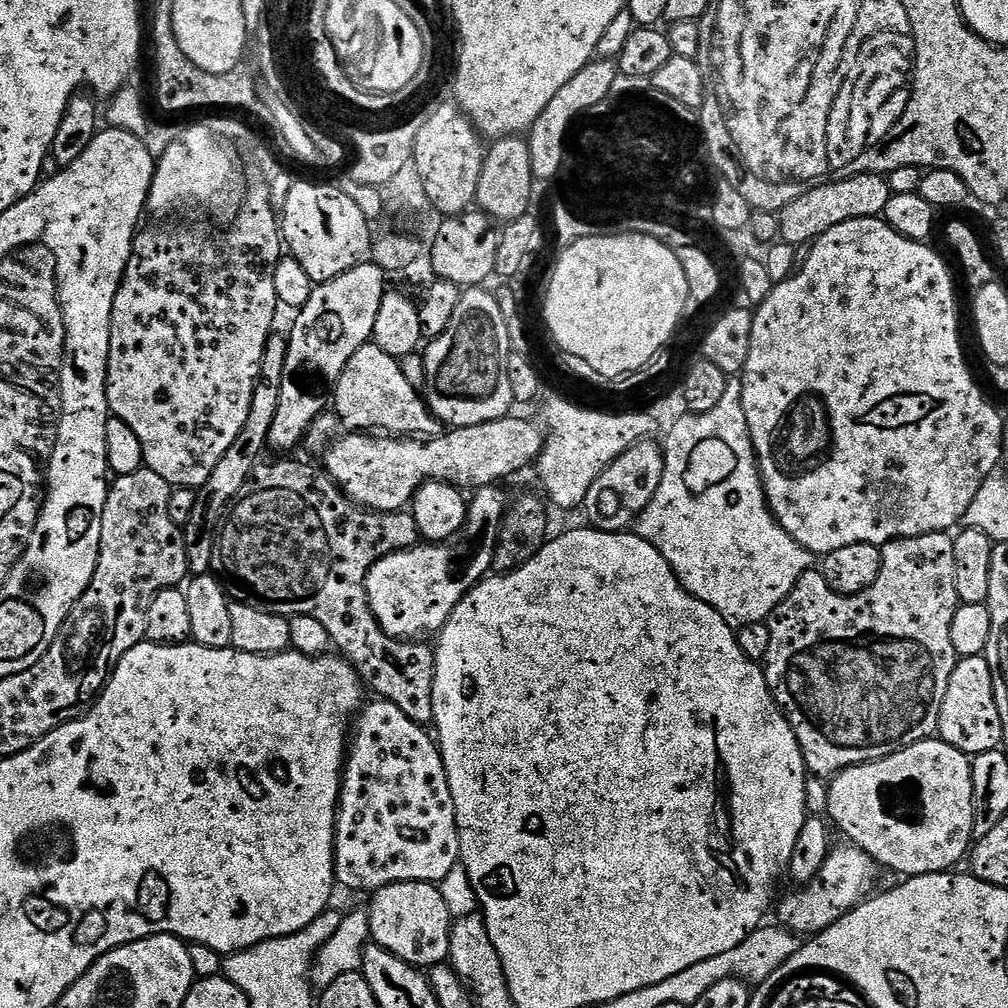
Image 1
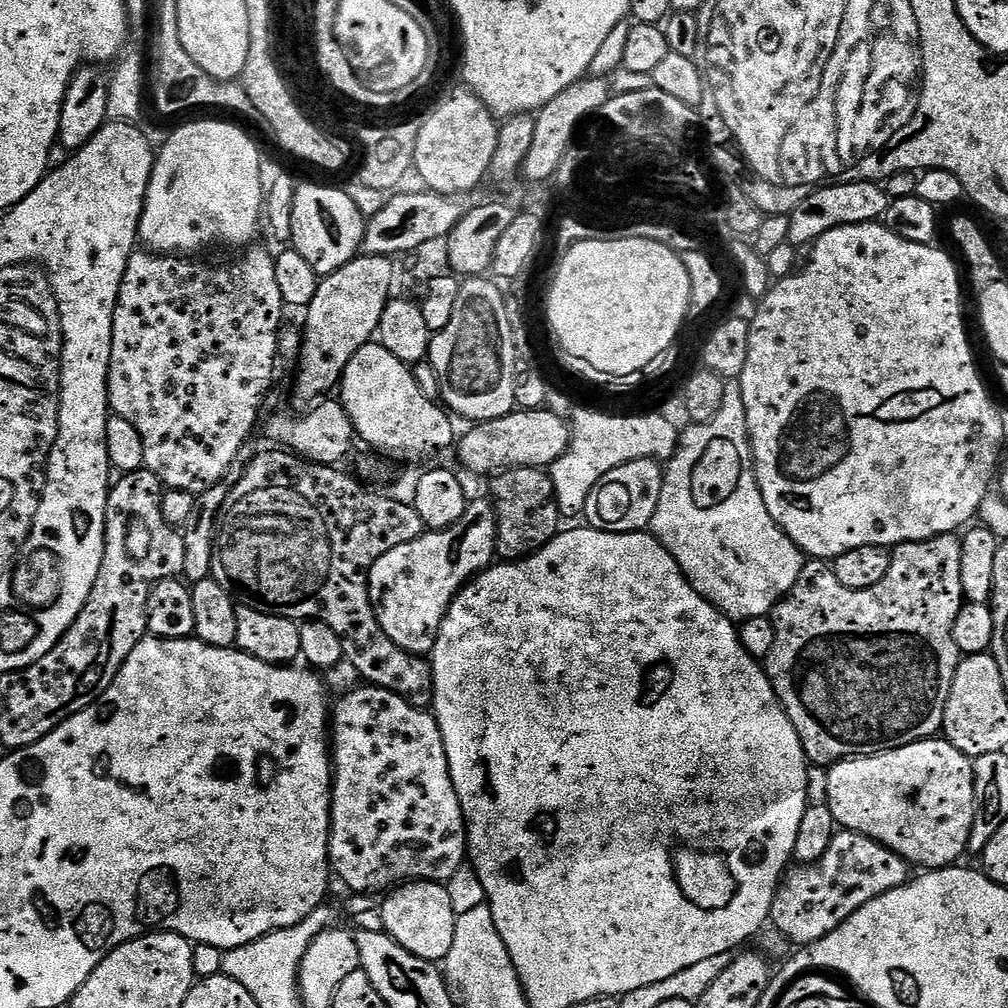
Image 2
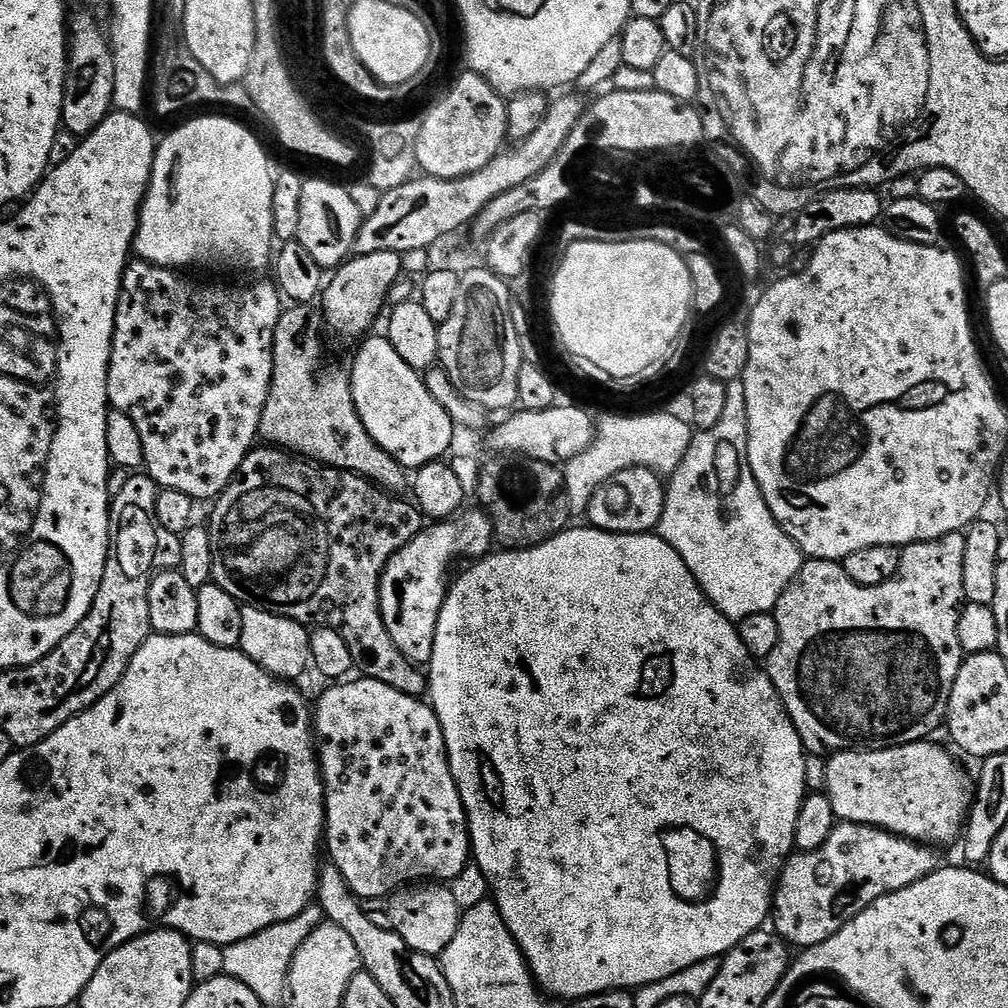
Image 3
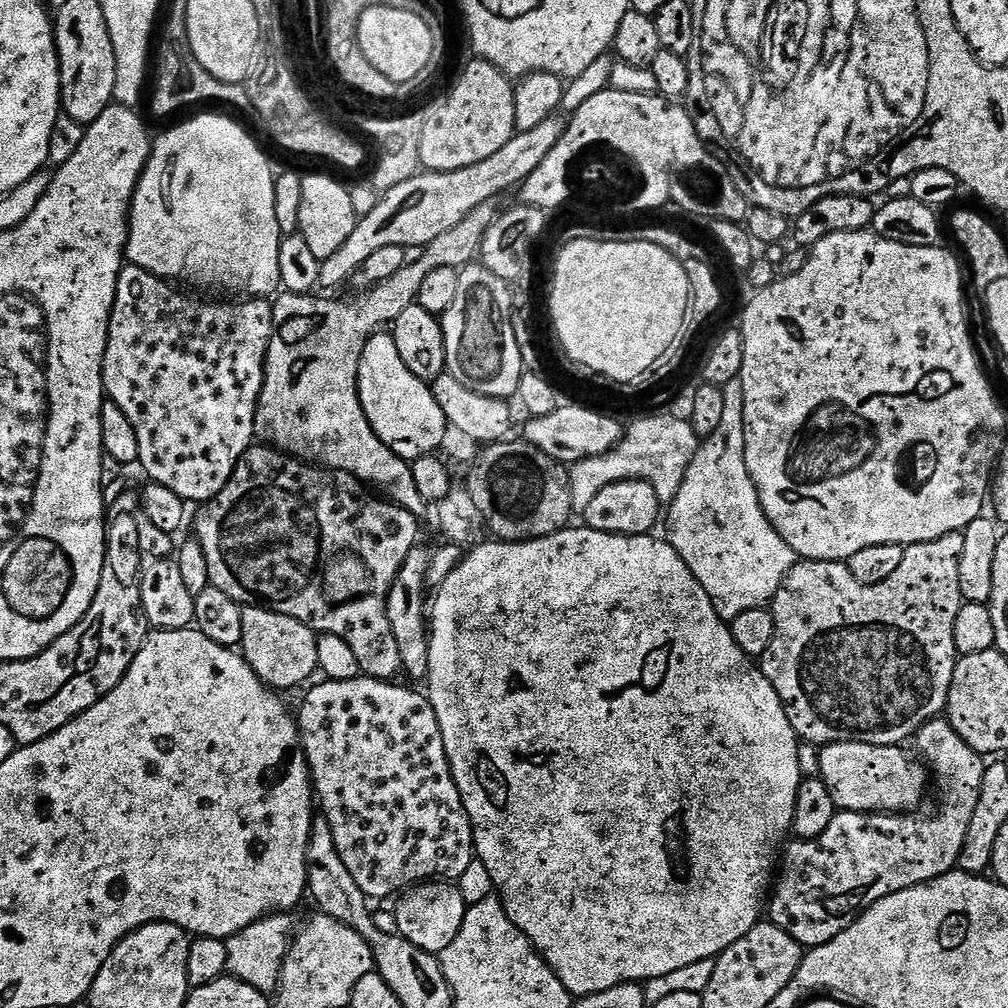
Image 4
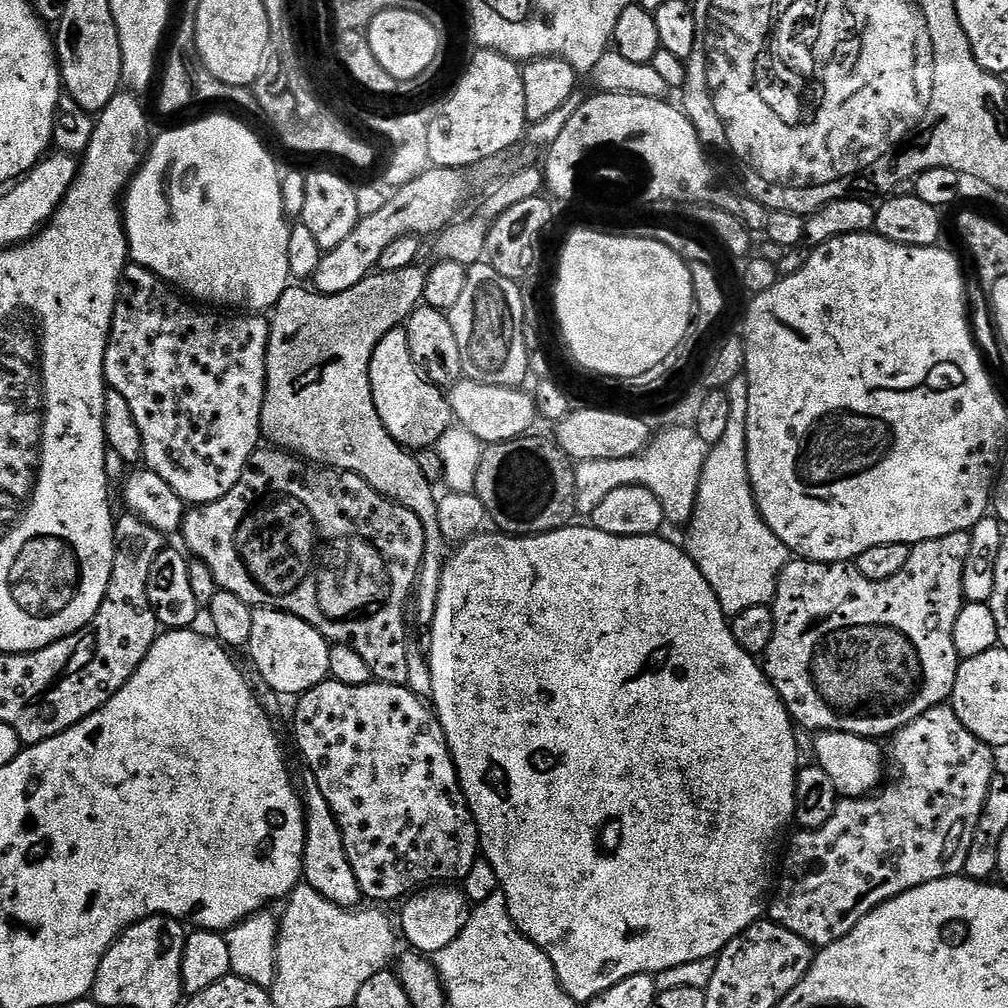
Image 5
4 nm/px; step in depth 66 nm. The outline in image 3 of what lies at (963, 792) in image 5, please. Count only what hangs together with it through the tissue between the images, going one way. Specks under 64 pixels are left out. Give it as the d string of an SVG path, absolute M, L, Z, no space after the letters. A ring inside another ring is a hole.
M837 823L830 838L826 838L826 842L822 842L818 850L796 852L785 860L772 898L771 927L789 945L797 944L797 949L818 946L826 942L826 938L838 934L838 930L842 930L846 922L862 914L862 910L866 910L866 906L870 906L878 898L902 890L935 872L942 864L942 860L936 857L936 852L935 847L920 844L917 840L907 840L905 836L895 836L893 832L869 824Z

